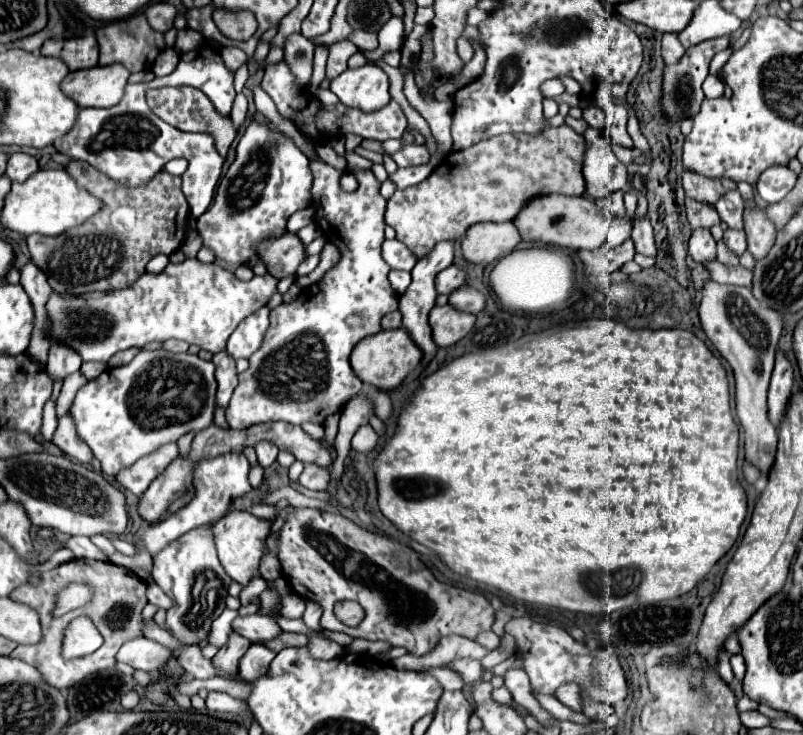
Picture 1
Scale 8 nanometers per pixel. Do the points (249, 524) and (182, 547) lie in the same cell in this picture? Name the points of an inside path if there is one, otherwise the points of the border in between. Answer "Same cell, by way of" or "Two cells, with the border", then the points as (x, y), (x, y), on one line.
Two cells, with the border (213, 521), (212, 530), (214, 532), (217, 554), (220, 558), (220, 563), (223, 565), (223, 570), (226, 570), (227, 576), (230, 576), (233, 581)

